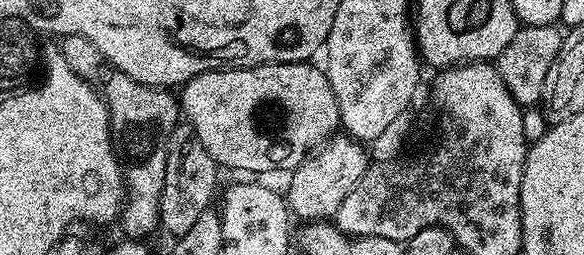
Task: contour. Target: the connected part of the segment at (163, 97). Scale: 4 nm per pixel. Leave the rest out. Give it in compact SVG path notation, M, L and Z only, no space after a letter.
M68 35L61 38L60 56L66 60L66 65L76 71L86 81L91 82L98 90L101 98L106 103L106 110L110 116L110 141L114 144L114 153L118 156L118 164L122 166L122 181L126 184L126 196L122 202L122 212L120 214L120 226L127 238L146 239L149 233L159 228L160 222L158 212L160 211L160 191L164 187L164 167L166 166L166 144L168 135L180 123L180 101L177 96L174 97L169 88L156 85L145 85L128 75L124 71L113 67L100 66L98 49L89 41L80 35Z

